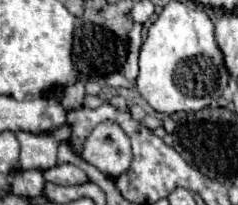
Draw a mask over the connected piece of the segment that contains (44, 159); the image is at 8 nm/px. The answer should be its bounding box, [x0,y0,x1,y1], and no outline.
[17,127,69,171]

